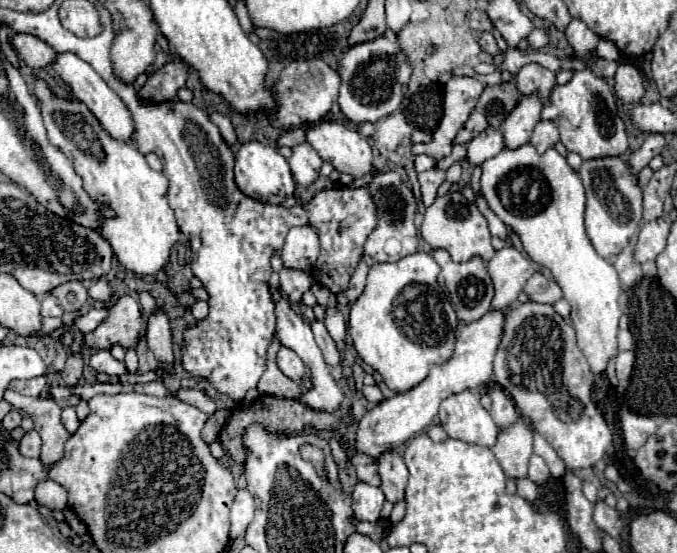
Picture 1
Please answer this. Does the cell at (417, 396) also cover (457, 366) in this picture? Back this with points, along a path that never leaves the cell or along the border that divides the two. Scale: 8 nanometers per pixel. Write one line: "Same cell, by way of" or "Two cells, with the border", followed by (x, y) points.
Same cell, by way of (434, 380)

